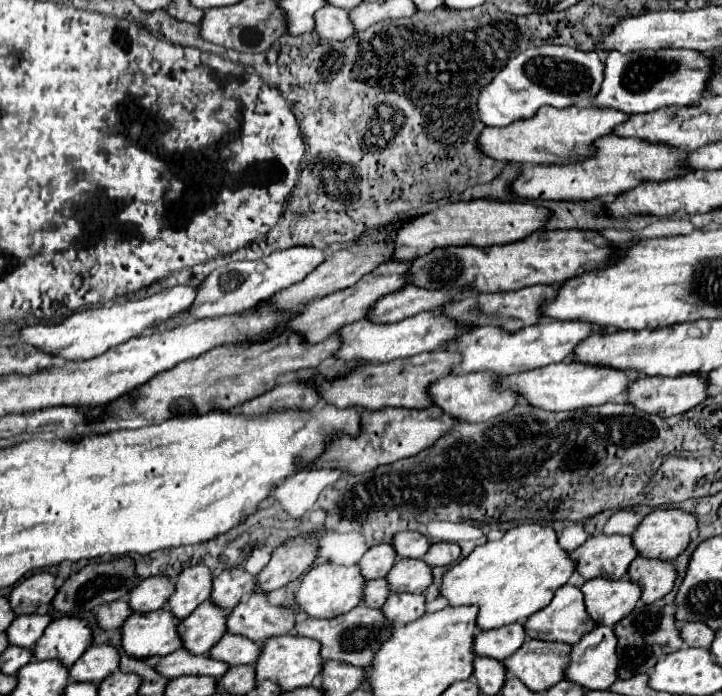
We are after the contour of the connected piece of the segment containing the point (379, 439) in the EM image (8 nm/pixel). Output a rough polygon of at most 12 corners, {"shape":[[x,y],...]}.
{"shape":[[440,408],[362,412],[306,470],[368,472],[432,446],[456,420]]}

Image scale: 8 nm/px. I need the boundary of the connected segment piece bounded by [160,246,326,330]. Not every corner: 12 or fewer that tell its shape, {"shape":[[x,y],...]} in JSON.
{"shape":[[276,250],[216,268],[192,312],[160,330],[244,312],[302,282],[326,254]]}

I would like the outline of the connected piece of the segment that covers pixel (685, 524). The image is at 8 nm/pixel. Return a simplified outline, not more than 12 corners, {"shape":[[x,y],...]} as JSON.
{"shape":[[656,508],[632,532],[642,558],[674,560],[698,528]]}

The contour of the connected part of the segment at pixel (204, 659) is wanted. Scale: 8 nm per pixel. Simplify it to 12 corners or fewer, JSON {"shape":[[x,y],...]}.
{"shape":[[184,648],[164,656],[156,672],[222,678],[228,664],[208,654],[194,656]]}

